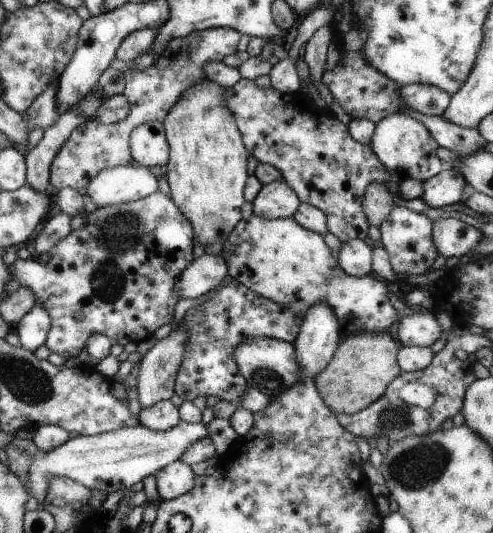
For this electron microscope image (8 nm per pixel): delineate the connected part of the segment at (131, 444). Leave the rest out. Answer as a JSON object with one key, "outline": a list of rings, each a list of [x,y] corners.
{"outline":[[[180,420],[174,428],[164,432],[156,432],[137,423],[135,426],[119,428],[113,433],[69,438],[51,452],[40,452],[29,466],[26,481],[23,483],[28,493],[39,503],[43,503],[50,479],[55,476],[71,478],[89,489],[97,489],[107,495],[119,489],[128,490],[135,483],[177,460],[191,444],[207,436],[207,427],[203,422]]]}

